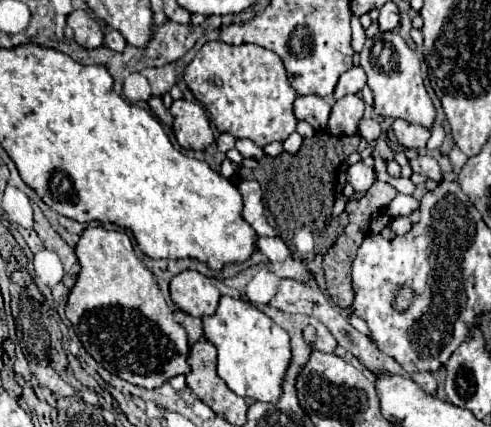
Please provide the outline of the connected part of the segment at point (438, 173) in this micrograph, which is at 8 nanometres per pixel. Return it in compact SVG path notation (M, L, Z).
M422 154L422 156L418 156L416 160L410 160L410 166L412 166L414 172L424 174L426 178L430 178L430 180L434 180L434 182L438 182L438 184L442 182L442 170L440 170L438 162L436 162L432 156Z

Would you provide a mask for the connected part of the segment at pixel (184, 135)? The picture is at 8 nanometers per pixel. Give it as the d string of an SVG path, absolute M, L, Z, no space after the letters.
M174 100L170 108L174 116L174 136L186 150L206 150L214 142L206 110L198 102Z

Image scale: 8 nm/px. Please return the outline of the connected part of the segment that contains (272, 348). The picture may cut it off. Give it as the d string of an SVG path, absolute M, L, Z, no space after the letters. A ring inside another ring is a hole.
M222 296L216 314L202 318L202 326L204 338L210 340L218 350L218 376L232 392L260 402L276 402L280 398L282 378L288 370L292 352L288 334L276 326L272 318L250 302Z

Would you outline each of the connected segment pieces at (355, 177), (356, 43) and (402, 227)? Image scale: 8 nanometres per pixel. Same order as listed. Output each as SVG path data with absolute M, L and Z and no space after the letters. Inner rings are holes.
M356 162L346 170L346 180L354 188L354 192L366 192L374 184L376 174L372 168L364 166L362 162Z
M352 12L352 48L356 52L360 52L364 48L364 40L366 40L366 32L364 32L358 16Z
M398 216L398 218L392 218L392 222L388 224L392 228L394 234L406 234L410 228L412 228L412 222L404 216Z

